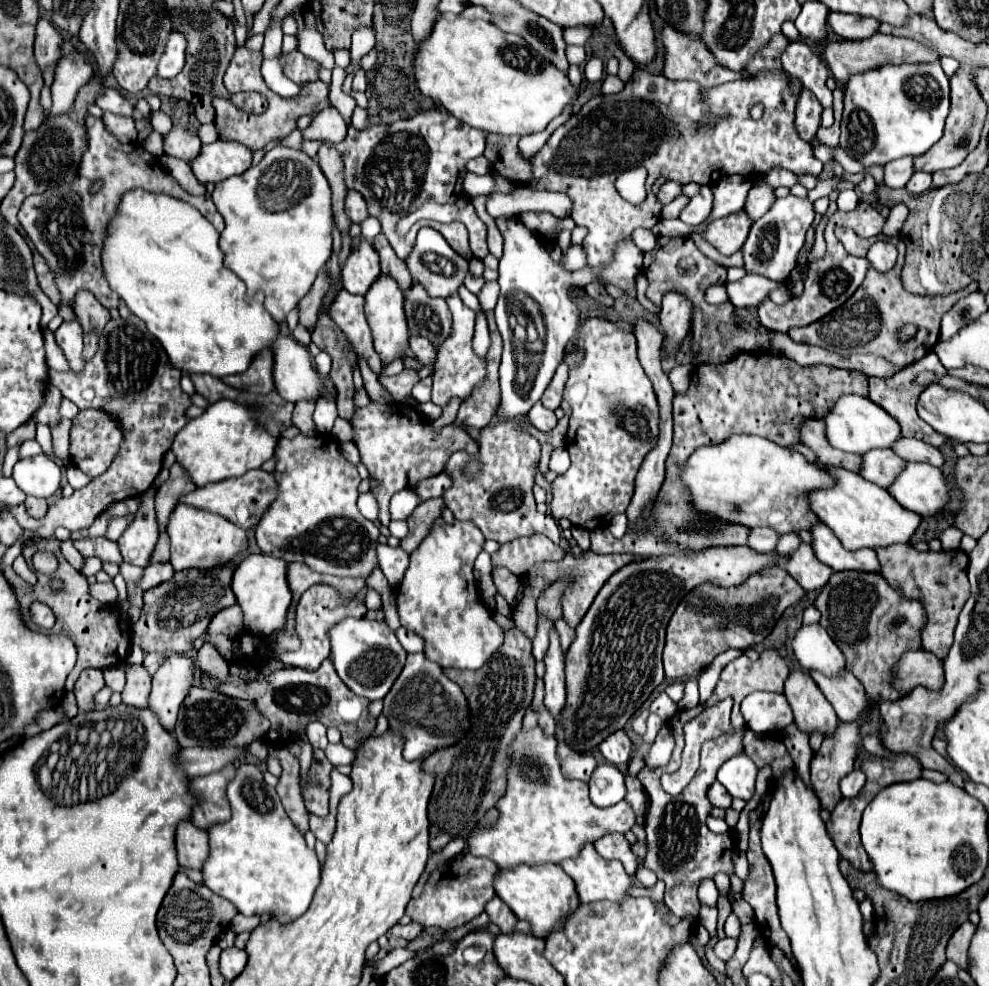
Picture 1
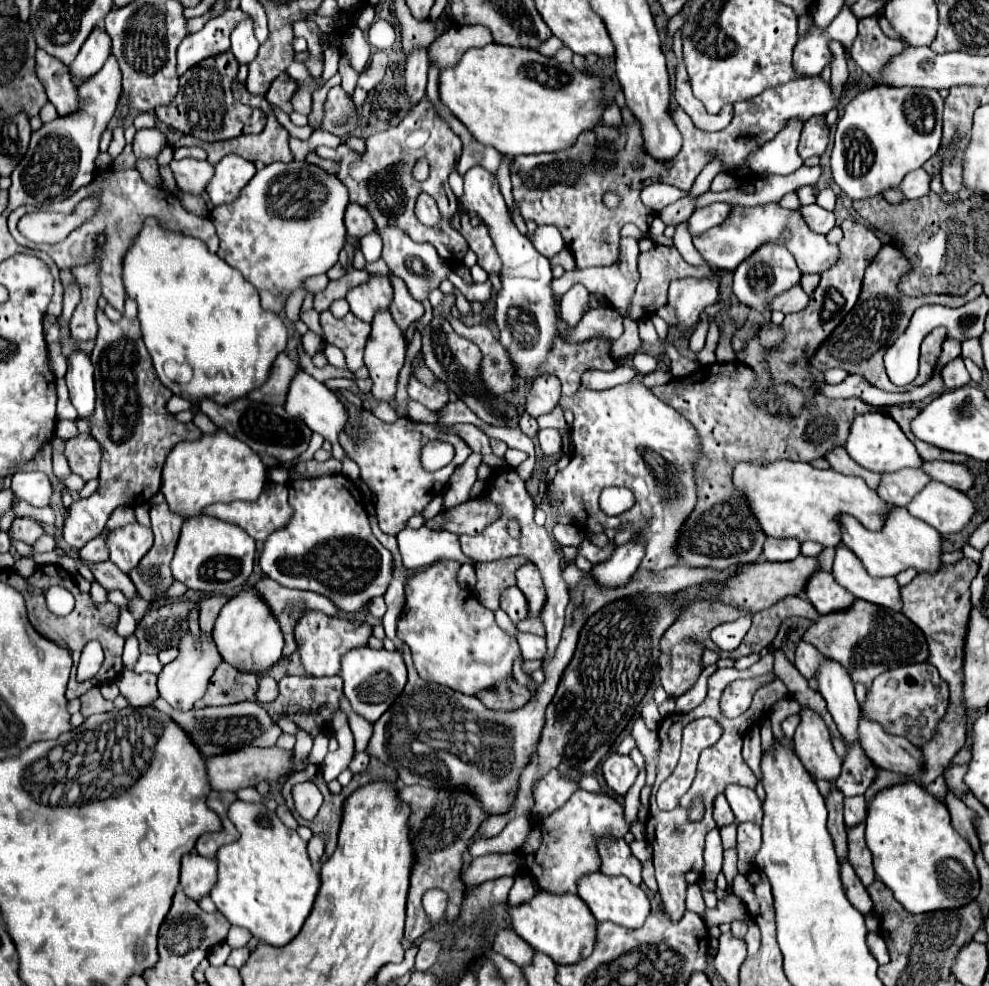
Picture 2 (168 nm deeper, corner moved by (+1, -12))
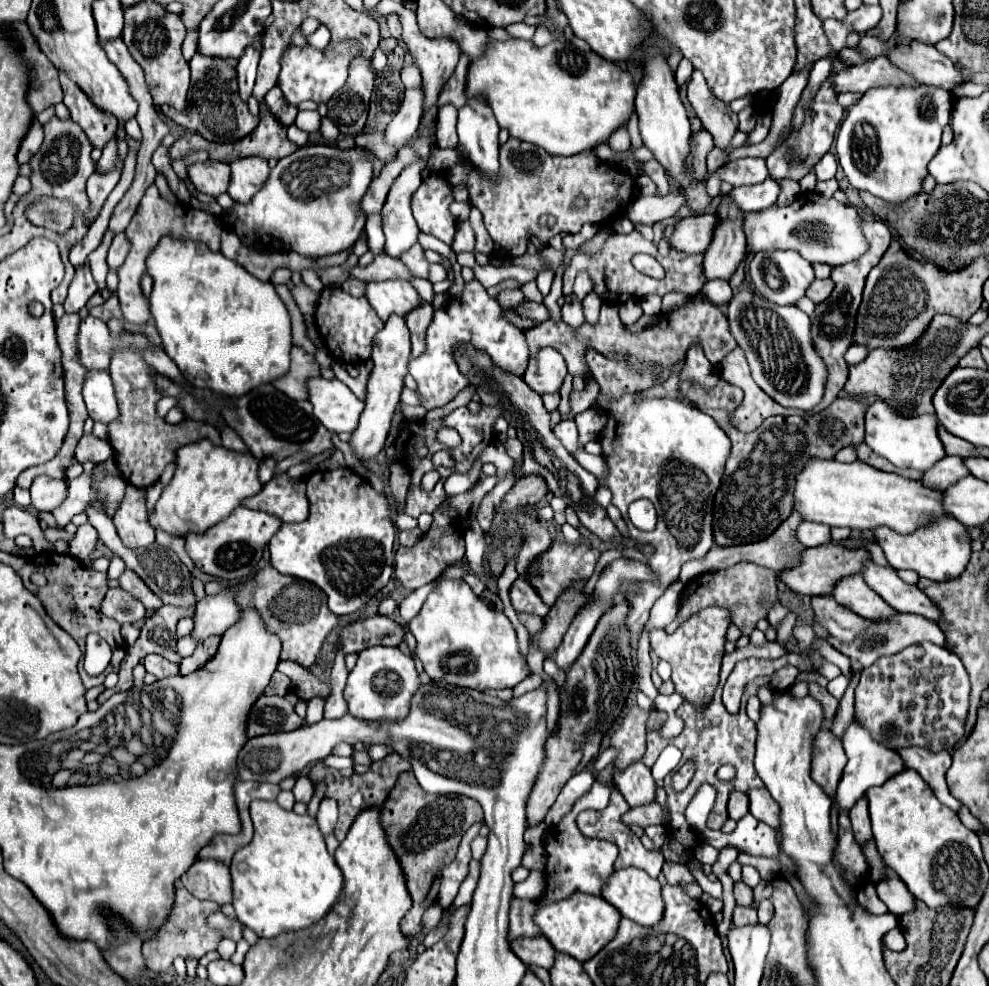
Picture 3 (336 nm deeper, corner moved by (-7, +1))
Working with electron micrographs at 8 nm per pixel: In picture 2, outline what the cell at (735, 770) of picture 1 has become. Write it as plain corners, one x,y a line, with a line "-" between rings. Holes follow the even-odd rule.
730,785
726,787
724,795
736,815
736,821
750,821
756,825
762,823
762,805
760,805
758,795
752,789

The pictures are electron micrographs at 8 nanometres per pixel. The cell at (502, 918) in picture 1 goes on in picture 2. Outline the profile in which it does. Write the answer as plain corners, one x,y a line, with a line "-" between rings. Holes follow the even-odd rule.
510,927
498,931
492,949
496,953
502,953
506,959
514,961
520,967
522,965
530,965
530,961
534,957
534,949
522,937
518,937

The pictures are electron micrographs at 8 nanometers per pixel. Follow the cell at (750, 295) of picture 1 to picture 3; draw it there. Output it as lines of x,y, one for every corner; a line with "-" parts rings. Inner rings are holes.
814,280
810,286
808,286
808,290
806,290
806,296
812,300
812,302
822,302
822,300
826,300
826,296
830,296
830,292
832,292
832,282
824,282
824,280

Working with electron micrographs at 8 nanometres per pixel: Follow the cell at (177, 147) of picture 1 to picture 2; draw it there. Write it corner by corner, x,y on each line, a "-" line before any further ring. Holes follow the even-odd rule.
196,159
172,161
170,169
174,171
178,187
192,195
202,195
206,191
206,185
210,183
210,177
214,175
214,167
208,161

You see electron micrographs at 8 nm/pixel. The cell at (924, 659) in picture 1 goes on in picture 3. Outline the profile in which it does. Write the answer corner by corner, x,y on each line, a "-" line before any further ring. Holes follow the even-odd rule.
924,642
908,646
898,654
882,656
872,666
862,670
856,686
856,716
866,722
874,740
886,744
886,748
898,750
906,746
926,746
930,750
952,750
958,736
962,736
962,724
968,712
968,694
970,682
960,658
942,646

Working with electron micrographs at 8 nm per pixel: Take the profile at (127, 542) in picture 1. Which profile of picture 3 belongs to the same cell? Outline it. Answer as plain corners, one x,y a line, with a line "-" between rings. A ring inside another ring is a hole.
128,484
126,496
112,520
124,546
134,550
150,546
154,542
154,528
150,526
146,512
146,490

